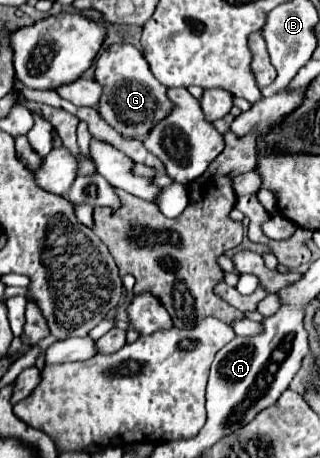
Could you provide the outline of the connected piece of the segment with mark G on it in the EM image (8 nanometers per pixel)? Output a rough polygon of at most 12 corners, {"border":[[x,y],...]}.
{"border":[[134,45],[96,61],[100,115],[128,139],[172,109]]}

